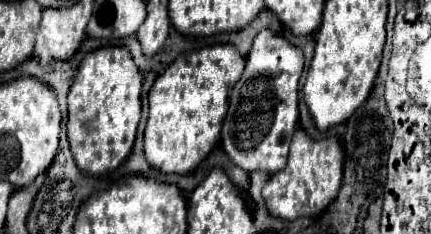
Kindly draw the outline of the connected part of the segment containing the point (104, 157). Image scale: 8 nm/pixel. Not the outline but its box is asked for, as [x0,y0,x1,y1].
[68,45,142,175]

